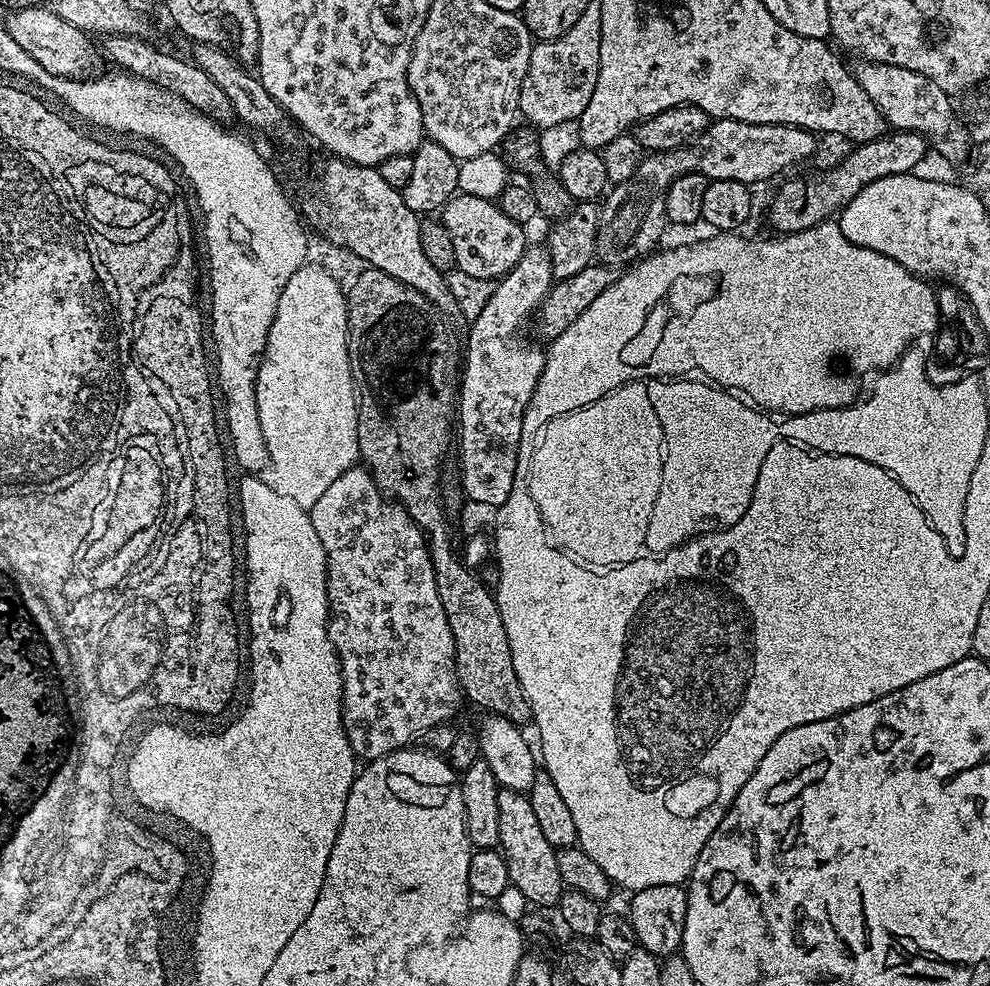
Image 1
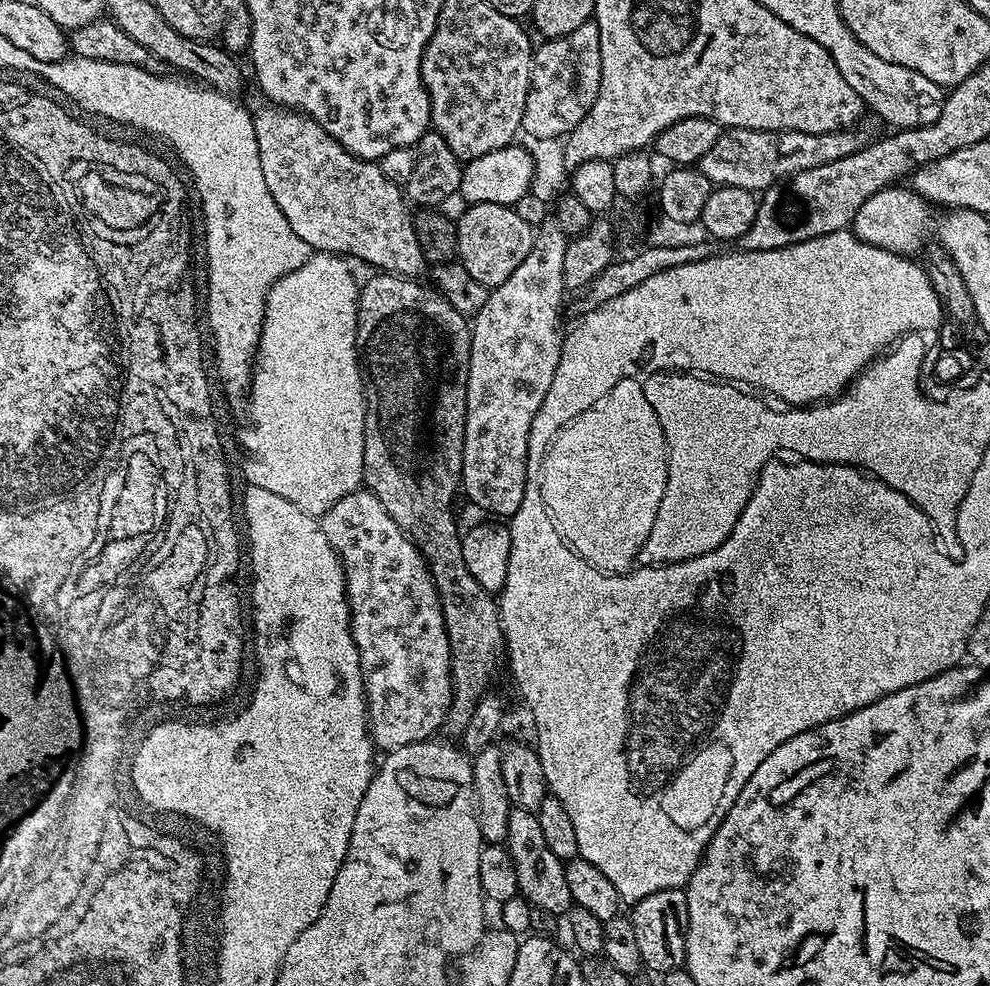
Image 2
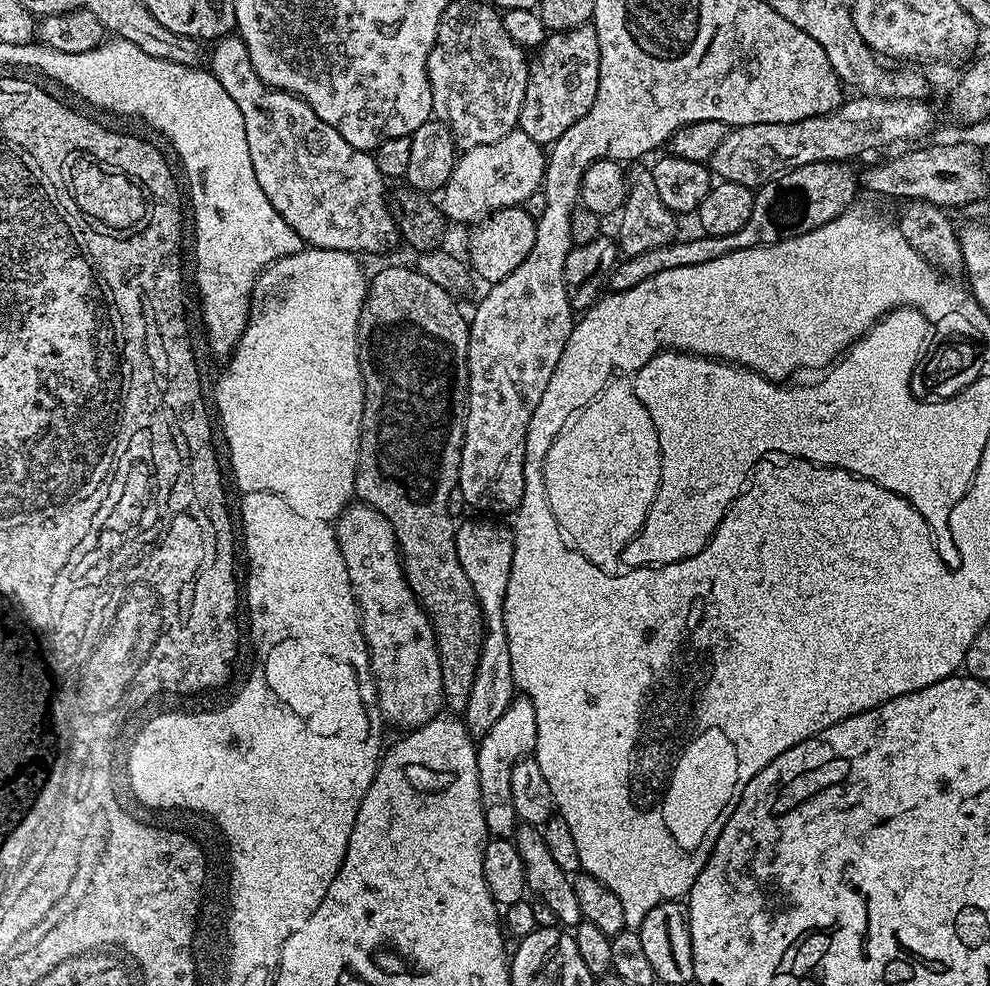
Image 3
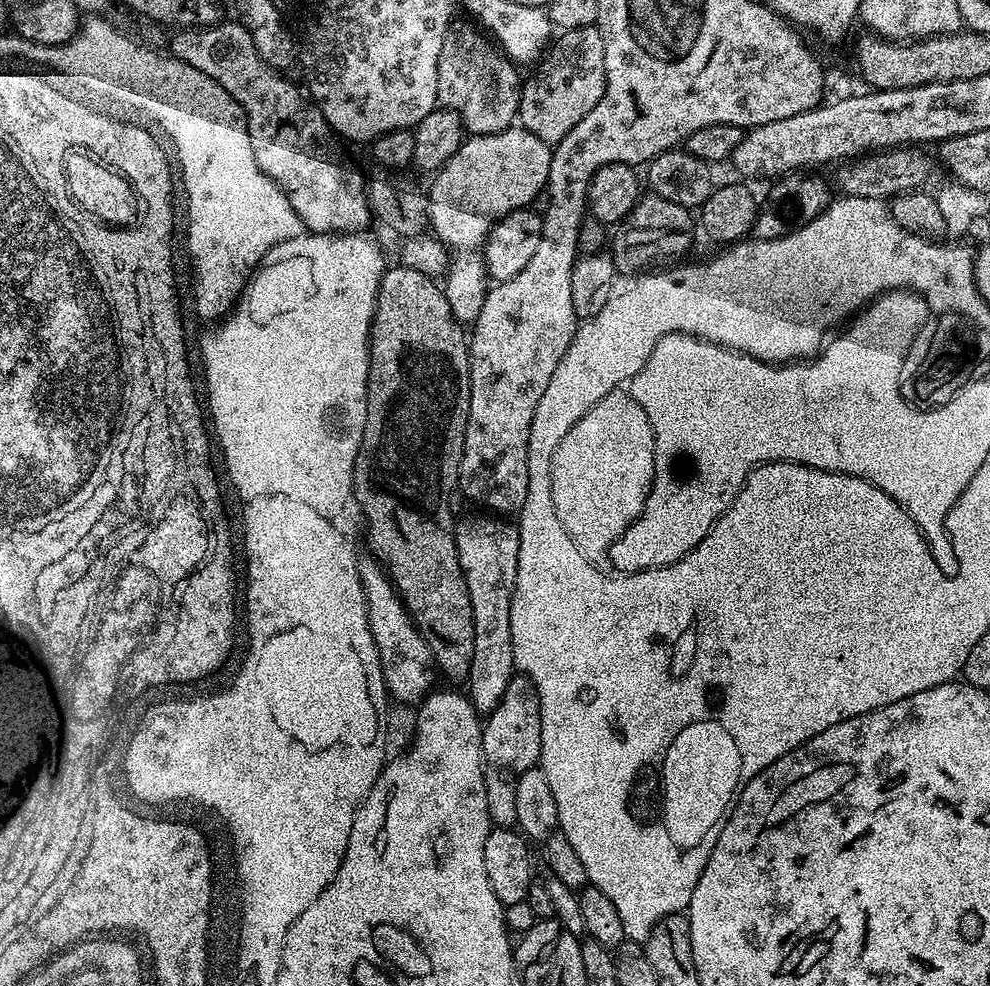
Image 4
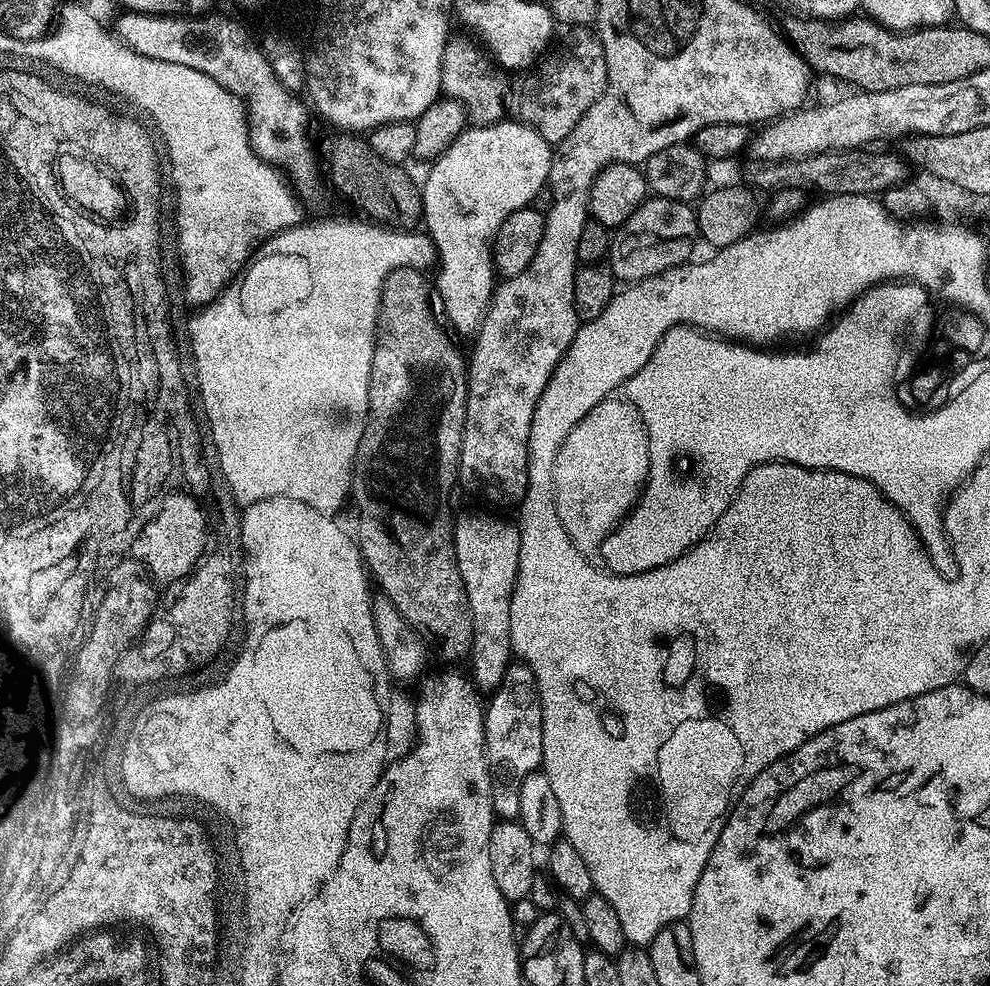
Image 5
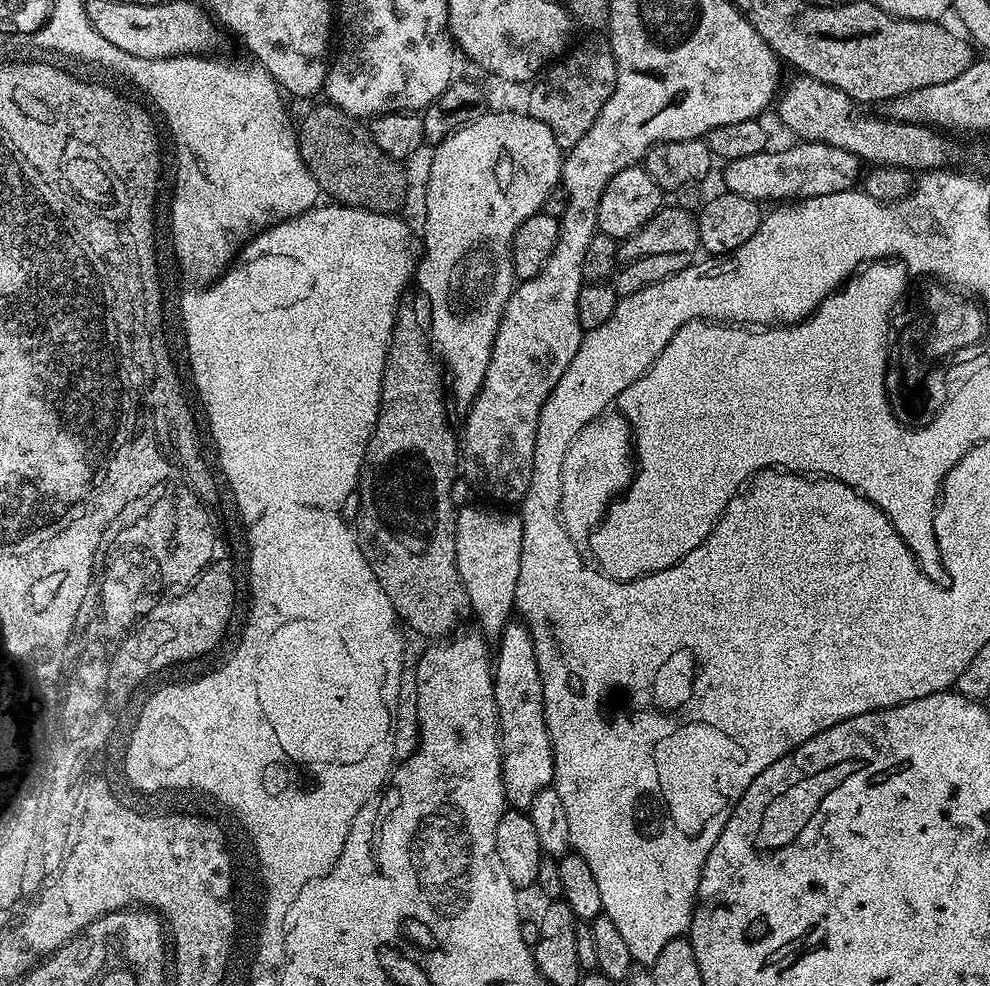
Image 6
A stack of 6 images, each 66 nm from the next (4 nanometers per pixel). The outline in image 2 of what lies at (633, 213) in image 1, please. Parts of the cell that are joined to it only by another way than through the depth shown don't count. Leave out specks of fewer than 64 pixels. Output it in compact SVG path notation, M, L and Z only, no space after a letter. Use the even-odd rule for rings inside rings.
M863 124L820 134L798 130L767 132L749 128L729 128L721 131L714 146L710 146L706 154L702 154L698 167L702 174L706 174L706 178L712 180L713 185L729 184L756 194L798 170L822 166L826 162L846 158L859 148L867 148L873 140L877 139L878 131L876 132L872 124Z

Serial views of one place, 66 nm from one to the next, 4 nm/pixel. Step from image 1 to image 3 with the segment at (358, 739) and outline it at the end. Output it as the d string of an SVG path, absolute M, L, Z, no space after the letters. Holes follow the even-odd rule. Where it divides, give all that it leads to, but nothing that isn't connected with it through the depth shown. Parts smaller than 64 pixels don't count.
M363 502L349 503L348 507L334 521L336 541L342 550L346 570L350 574L351 595L360 608L360 629L364 631L364 641L368 644L368 659L372 665L372 676L376 680L376 702L378 712L392 724L401 724L404 730L419 728L430 722L441 711L445 703L442 690L442 666L438 646L434 638L432 623L424 613L424 607L412 591L408 577L404 574L404 565L400 548L396 544L396 535L378 510Z

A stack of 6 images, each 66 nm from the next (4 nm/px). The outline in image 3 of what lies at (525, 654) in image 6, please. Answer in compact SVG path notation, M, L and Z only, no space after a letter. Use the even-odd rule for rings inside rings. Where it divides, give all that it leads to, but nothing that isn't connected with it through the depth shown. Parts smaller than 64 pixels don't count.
M520 694L506 707L502 718L478 740L476 757L478 758L478 790L482 802L480 814L486 818L489 837L515 837L518 821L514 810L513 788L510 787L510 774L514 774L514 766L518 761L535 753L537 738L538 718L534 714L534 699L527 694Z

